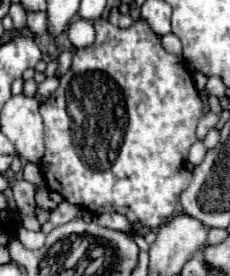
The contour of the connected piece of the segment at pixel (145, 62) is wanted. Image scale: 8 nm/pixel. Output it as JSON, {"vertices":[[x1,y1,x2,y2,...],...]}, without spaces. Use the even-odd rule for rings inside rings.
{"vertices":[[137,18,127,30,107,20,93,22,93,26,97,26,95,42,75,52,73,64,61,78,59,88,51,100,41,104,47,148,41,160,41,174,49,190,59,192,69,204,87,208,95,216,119,212,129,222,153,230,163,226,175,212,179,194,193,178,187,154,197,140,195,128,203,116,201,98,195,82,191,84,185,62,161,46,161,38,143,18]]}

